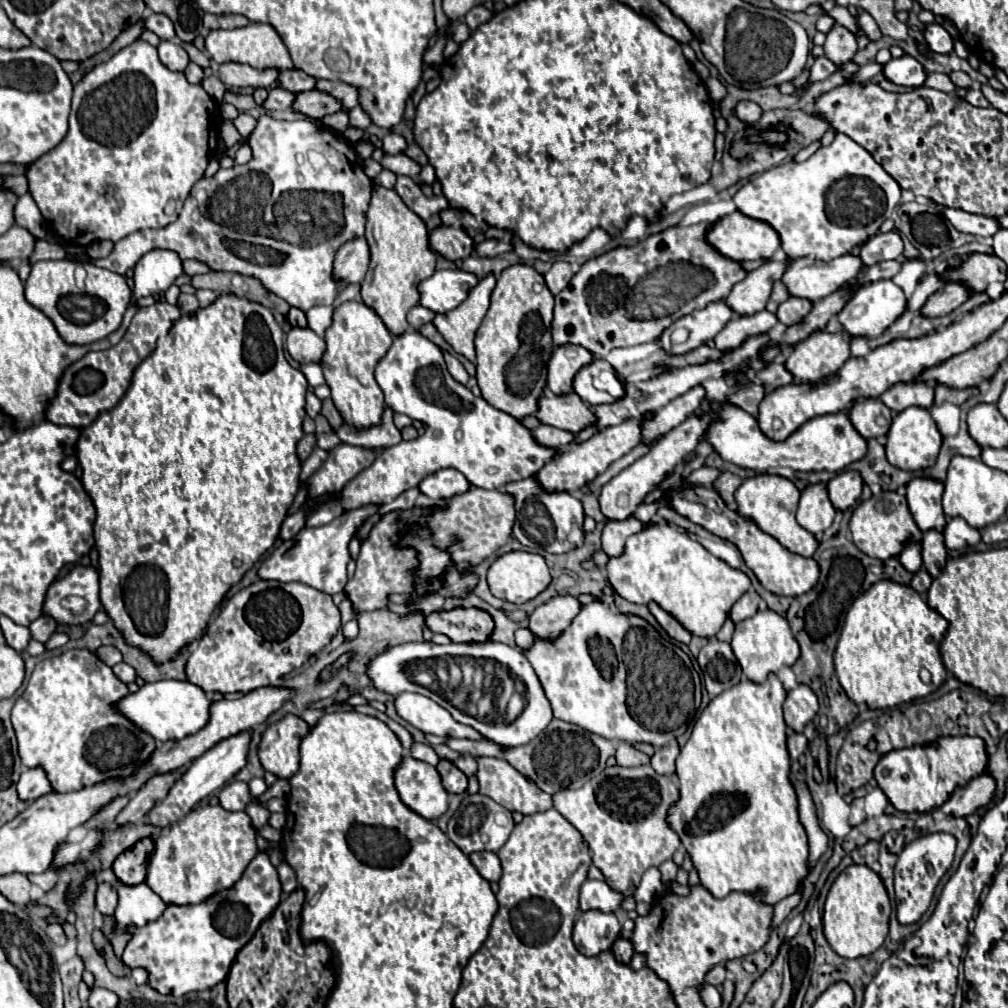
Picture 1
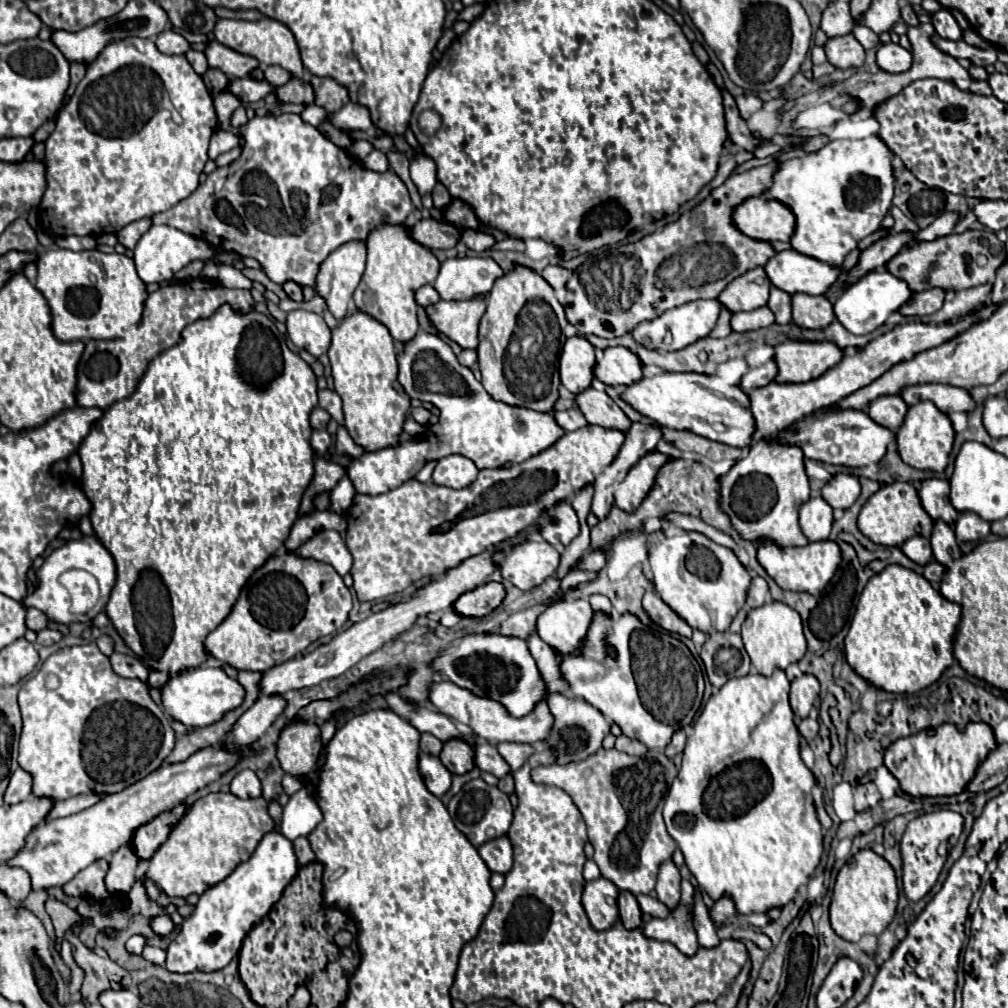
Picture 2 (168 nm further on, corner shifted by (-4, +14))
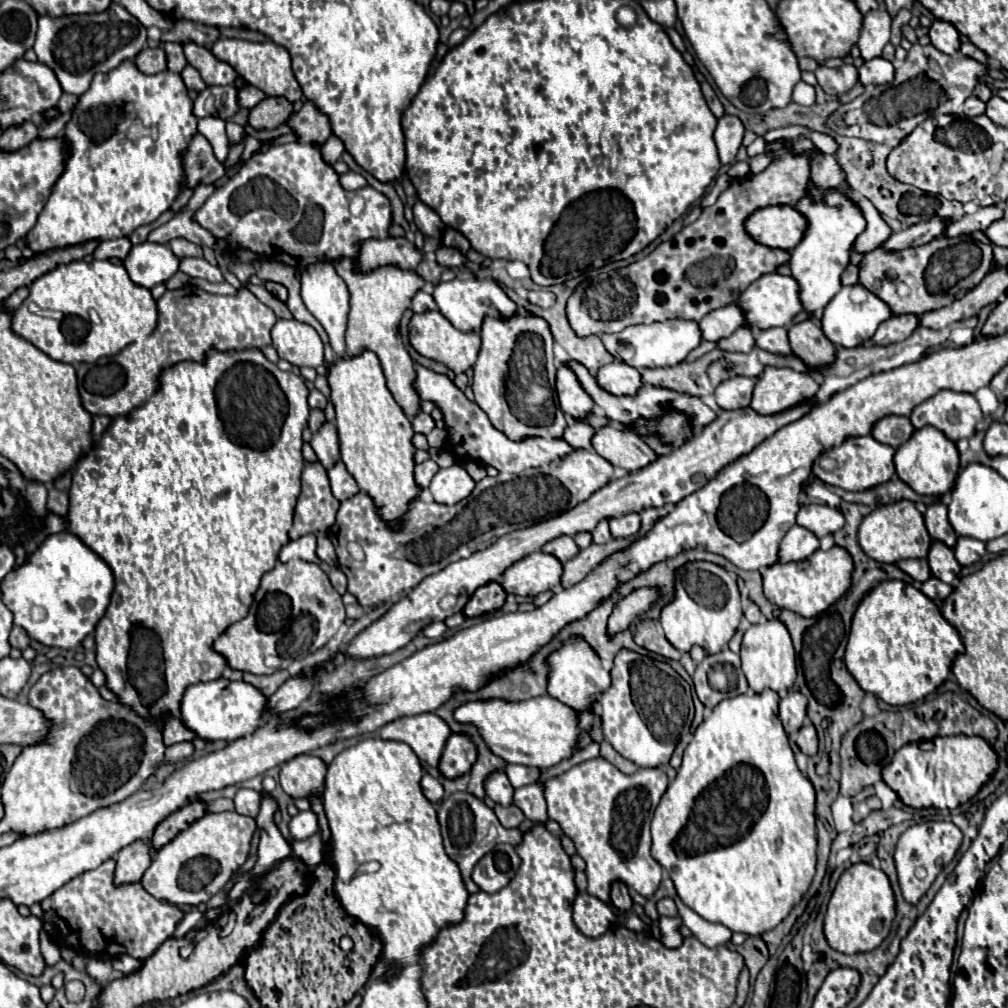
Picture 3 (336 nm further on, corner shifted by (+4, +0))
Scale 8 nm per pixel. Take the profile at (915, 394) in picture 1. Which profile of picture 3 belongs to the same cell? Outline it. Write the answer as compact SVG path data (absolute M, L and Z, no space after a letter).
M942 390L926 402L918 404L910 422L914 428L934 426L946 434L952 442L960 438L970 438L974 434L974 426L982 420L982 410L972 394L960 394L952 390Z

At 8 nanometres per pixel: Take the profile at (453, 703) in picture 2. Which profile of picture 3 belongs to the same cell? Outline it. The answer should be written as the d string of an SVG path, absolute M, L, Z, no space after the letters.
M540 696L520 702L508 702L500 698L474 700L460 704L452 714L460 724L474 724L488 750L512 764L536 766L540 770L546 770L576 752L574 746L578 738L578 720L574 716L574 710L552 696Z

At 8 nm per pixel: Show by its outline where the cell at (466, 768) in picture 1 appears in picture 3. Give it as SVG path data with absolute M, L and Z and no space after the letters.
M494 770L486 776L484 780L484 788L486 788L486 794L496 802L496 804L502 804L502 806L510 806L512 804L512 794L514 794L514 788L508 780L508 776L504 774L504 770Z

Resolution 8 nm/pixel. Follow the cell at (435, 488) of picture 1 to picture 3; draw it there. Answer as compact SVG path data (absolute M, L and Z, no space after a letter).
M452 464L452 468L440 470L430 484L430 492L440 504L456 504L464 500L472 492L472 488L474 480L460 464Z

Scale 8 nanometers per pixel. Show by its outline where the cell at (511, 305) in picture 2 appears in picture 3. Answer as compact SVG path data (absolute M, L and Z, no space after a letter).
M518 308L510 318L486 316L482 322L482 346L474 364L474 400L488 414L490 422L512 440L528 436L562 438L562 430L568 426L564 414L556 414L558 400L554 384L548 378L556 378L554 366L554 336L550 324Z

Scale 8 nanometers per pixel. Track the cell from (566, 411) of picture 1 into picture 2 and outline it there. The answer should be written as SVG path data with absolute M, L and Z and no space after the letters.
M588 388L576 396L576 404L590 424L598 424L602 428L612 428L620 432L628 432L632 426L630 418L614 404L614 400L606 392Z

